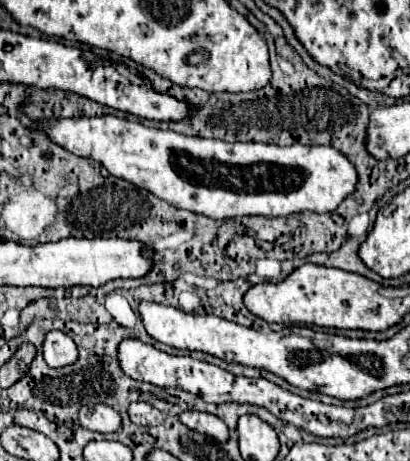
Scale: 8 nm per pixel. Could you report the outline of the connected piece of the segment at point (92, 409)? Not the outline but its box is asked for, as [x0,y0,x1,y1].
[79,404,121,432]

